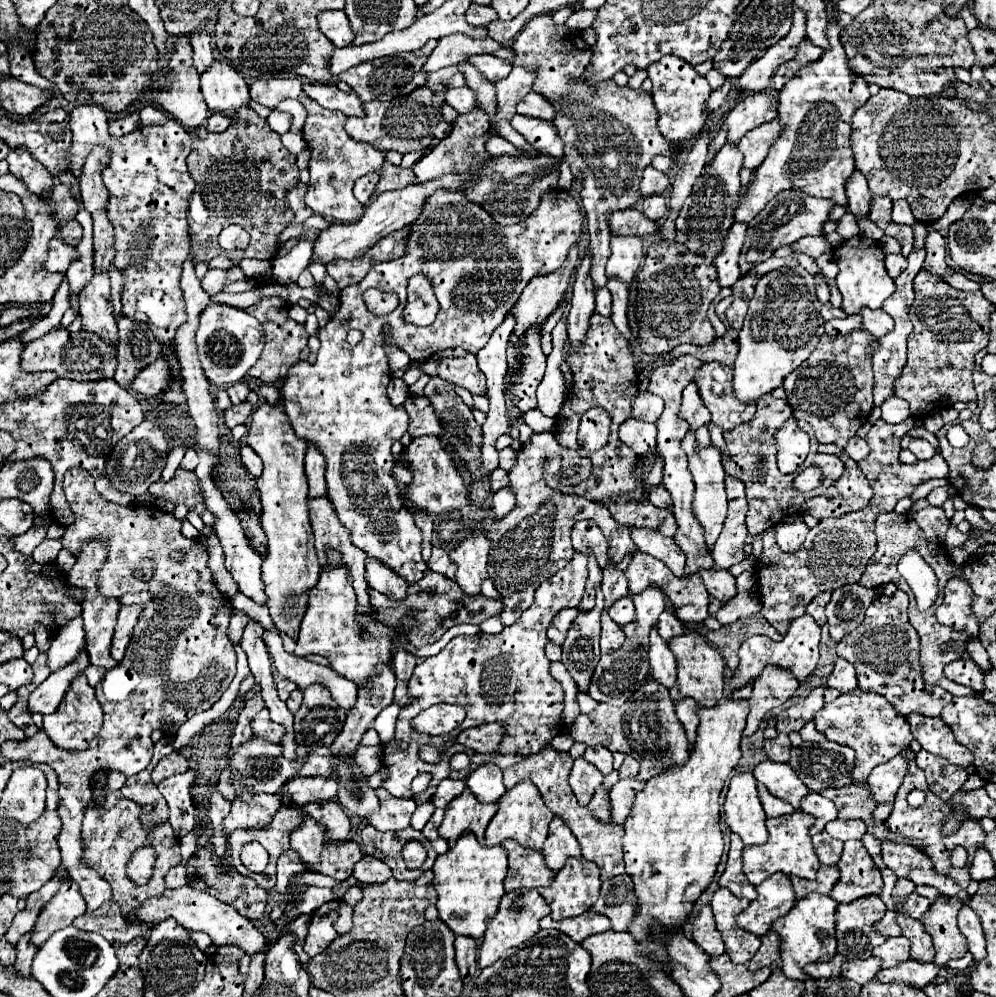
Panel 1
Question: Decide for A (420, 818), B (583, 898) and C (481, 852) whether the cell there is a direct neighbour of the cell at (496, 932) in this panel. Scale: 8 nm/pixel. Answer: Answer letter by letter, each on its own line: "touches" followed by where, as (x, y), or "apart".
A: apart
B: touches (545, 900)
C: touches (496, 913)

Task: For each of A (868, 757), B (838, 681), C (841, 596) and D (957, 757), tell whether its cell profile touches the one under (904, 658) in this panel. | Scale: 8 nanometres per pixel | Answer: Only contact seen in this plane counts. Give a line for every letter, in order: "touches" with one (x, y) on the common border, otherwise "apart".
A: touches (883, 698)
B: touches (853, 666)
C: touches (861, 621)
D: touches (922, 715)

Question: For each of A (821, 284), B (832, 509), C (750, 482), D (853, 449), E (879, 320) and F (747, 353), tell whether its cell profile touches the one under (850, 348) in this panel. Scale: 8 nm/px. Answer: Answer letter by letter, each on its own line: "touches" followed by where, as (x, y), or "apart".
A: apart
B: touches (834, 443)
C: touches (790, 406)
D: touches (848, 440)
E: touches (869, 332)
F: touches (804, 360)

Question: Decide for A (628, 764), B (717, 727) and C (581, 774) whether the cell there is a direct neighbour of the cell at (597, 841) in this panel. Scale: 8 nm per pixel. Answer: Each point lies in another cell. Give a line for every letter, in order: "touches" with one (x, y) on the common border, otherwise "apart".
A: apart
B: touches (622, 848)
C: touches (570, 786)

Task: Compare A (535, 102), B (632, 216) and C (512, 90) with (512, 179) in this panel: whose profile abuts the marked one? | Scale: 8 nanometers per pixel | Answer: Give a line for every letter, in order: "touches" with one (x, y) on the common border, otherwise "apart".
A: apart
B: apart
C: touches (530, 154)

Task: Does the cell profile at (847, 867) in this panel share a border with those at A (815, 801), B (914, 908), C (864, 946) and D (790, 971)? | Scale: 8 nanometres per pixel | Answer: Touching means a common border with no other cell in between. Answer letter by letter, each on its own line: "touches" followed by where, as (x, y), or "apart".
A: apart
B: apart
C: touches (858, 897)
D: touches (833, 899)

